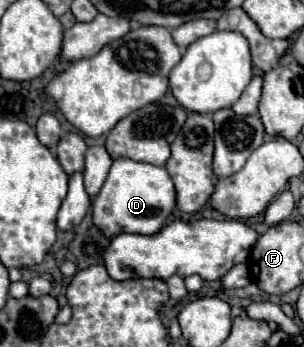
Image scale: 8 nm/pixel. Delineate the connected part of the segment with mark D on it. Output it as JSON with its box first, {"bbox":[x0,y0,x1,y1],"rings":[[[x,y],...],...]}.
{"bbox":[93,159,175,237],"rings":[[[115,159],[99,195],[93,201],[93,223],[105,237],[119,233],[157,233],[175,207],[175,185],[165,167],[137,163],[133,159]]]}

